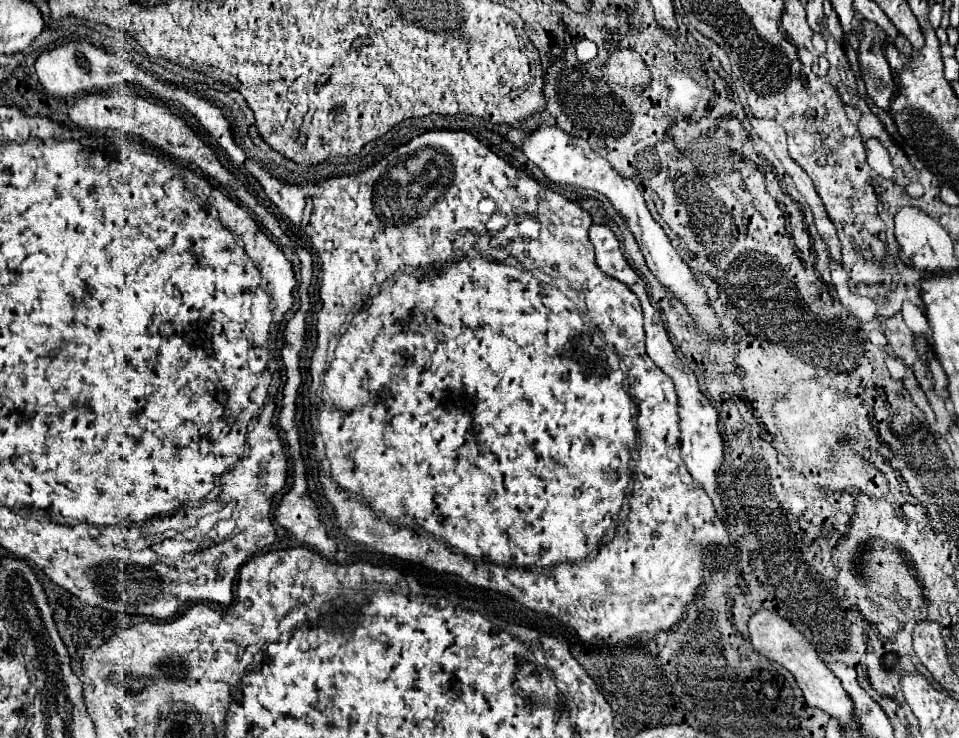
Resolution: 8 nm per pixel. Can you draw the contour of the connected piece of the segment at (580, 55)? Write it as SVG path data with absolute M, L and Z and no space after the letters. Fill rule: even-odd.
M590 40L590 42L580 42L580 44L576 44L576 58L578 58L578 62L588 62L588 60L592 60L594 56L596 56L596 52L598 52L598 48L596 48L596 44Z

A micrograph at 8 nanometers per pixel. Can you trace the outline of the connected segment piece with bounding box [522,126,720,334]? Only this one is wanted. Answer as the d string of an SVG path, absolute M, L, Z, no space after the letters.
M540 126L532 136L528 136L526 144L522 146L522 152L528 156L528 160L532 160L546 174L548 180L552 180L556 184L570 184L570 186L578 186L578 188L590 188L590 190L596 190L596 192L604 194L614 204L614 208L626 218L628 228L632 230L650 272L666 288L670 288L674 296L678 296L686 304L686 308L692 314L698 328L702 328L708 334L718 334L720 332L718 318L714 316L712 308L708 306L706 292L702 290L700 282L694 278L690 268L676 254L676 250L670 246L670 240L666 238L664 230L654 222L650 210L646 208L646 202L644 202L640 190L636 188L636 184L632 180L626 180L618 172L614 172L612 166L604 158L600 158L596 152L592 152L592 148L588 146L586 140L568 136L558 126Z

